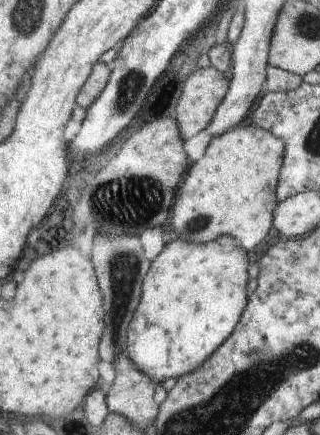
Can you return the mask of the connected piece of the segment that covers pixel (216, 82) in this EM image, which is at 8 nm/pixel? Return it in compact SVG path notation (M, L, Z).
M213 66L199 68L187 78L175 117L185 142L211 123L229 84L230 80Z

